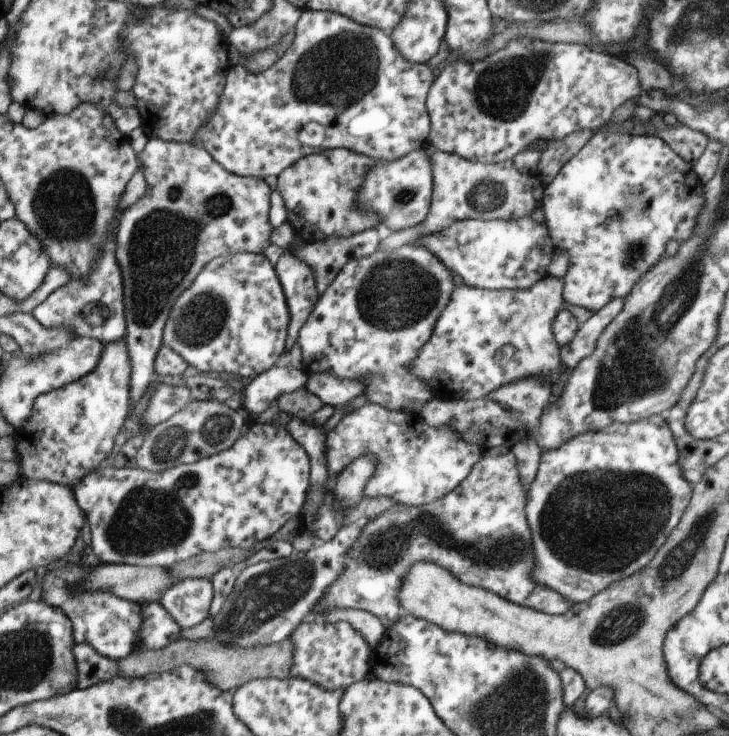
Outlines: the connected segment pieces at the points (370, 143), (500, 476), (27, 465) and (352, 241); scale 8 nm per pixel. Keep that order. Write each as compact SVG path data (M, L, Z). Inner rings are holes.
M304 11L294 29L294 42L268 70L254 74L237 65L227 72L219 107L195 132L194 144L202 145L224 170L259 179L278 176L303 156L316 151L342 147L376 161L397 161L409 152L429 146L431 130L425 102L435 82L430 67L405 59L382 30L358 24L340 13ZM308 124L322 126L324 136L320 147L300 142L300 132Z
M510 450L507 454L502 454L496 457L489 457L486 454L474 465L474 468L468 473L468 476L464 477L464 480L460 481L460 484L456 488L452 489L445 497L441 497L434 502L415 507L412 505L398 505L392 506L386 512L383 512L380 516L370 520L366 525L366 528L362 531L359 539L356 540L354 546L350 549L350 552L345 557L345 563L347 564L346 570L341 577L332 583L325 592L323 598L317 603L313 609L313 616L311 619L327 620L329 617L324 618L323 610L326 607L350 607L353 609L362 609L371 612L374 616L377 616L385 626L389 629L392 624L395 623L396 619L402 612L397 594L401 585L401 580L405 577L406 571L413 566L414 563L428 562L437 564L438 567L445 568L446 571L450 571L454 576L457 576L462 582L468 583L469 585L476 585L492 591L494 594L501 596L502 599L509 600L510 602L530 607L549 615L561 615L564 614L573 604L569 603L564 596L558 594L558 592L545 587L544 585L538 584L532 577L531 572L533 571L533 565L535 564L535 552L533 551L533 540L531 530L527 521L525 506L527 505L527 492L528 488L522 484L519 470L517 467L517 460L515 454Z
M122 337L103 345L98 367L90 374L55 391L40 395L35 400L35 408L31 412L31 419L28 419L28 422L21 429L12 432L15 438L16 460L23 470L21 478L60 483L73 489L76 483L102 466L100 462L110 456L114 446L114 438L120 432L120 428L122 428L130 410L130 375L131 364L127 342L125 337Z
M369 229L346 238L331 237L307 243L296 257L302 257L312 269L315 287L321 295L349 260L361 259L377 251L383 230Z

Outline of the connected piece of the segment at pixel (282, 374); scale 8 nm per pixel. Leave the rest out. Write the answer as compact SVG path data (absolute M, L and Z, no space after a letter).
M272 367L246 382L243 406L250 412L251 418L264 412L272 400L278 400L283 395L297 391L305 386L308 376L303 369Z

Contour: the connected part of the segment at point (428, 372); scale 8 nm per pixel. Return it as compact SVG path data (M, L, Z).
M546 275L527 289L490 290L482 287L458 286L452 293L448 306L436 321L431 339L420 349L410 372L420 380L427 380L433 394L445 399L473 401L504 385L526 378L545 379L551 386L560 382L562 374L559 344L552 330L553 318L563 308L564 281Z

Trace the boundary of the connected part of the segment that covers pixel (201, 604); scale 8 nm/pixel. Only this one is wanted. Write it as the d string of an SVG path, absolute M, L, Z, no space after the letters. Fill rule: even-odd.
M180 579L164 591L159 602L185 629L196 626L209 617L213 594L213 584L209 579Z

